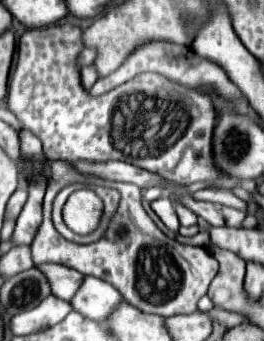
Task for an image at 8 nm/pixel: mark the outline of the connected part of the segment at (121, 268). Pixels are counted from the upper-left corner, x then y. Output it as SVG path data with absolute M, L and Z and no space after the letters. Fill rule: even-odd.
M52 162L52 182L44 196L44 222L38 228L36 238L32 240L34 264L58 262L58 264L78 270L80 274L86 274L86 276L90 274L90 276L102 278L104 282L112 284L128 304L132 304L138 310L148 312L148 314L158 314L164 318L176 316L176 314L192 314L192 312L196 312L198 300L206 294L212 278L216 276L218 262L210 252L204 252L198 248L198 254L194 254L194 262L190 266L188 260L184 260L184 256L178 252L180 244L158 230L158 226L152 222L152 218L142 208L140 198L142 198L140 188L134 184L116 184L116 182L108 182L102 178L88 178L88 176L82 176L76 170L64 166L64 162ZM72 182L86 182L86 184L94 182L96 186L116 188L122 194L118 212L112 218L108 232L98 242L71 243L64 240L52 224L52 202L54 202L56 194L60 192L60 188L64 188L66 184L72 184ZM196 266L208 266L210 270L204 268L204 274L198 274Z

